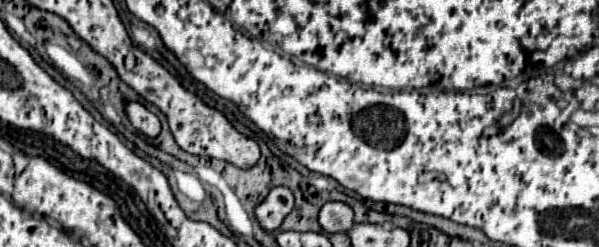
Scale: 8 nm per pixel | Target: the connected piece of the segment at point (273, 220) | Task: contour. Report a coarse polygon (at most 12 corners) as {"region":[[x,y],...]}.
{"region":[[278,187],[256,217],[266,231],[276,231],[294,205],[290,189]]}

